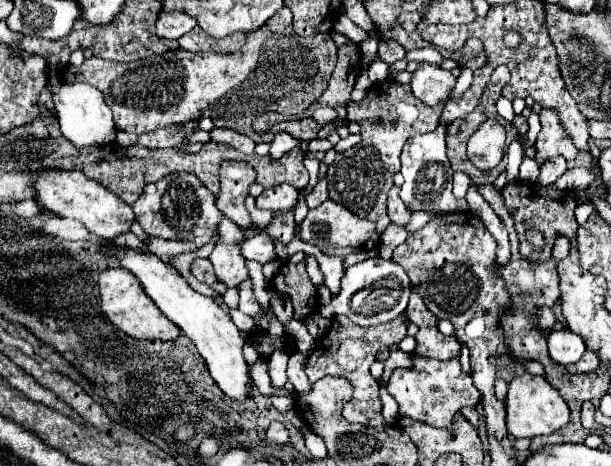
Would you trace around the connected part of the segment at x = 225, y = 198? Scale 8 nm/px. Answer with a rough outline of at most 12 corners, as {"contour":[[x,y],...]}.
{"contour":[[225,161],[217,209],[243,229],[253,225],[243,199],[255,169]]}

